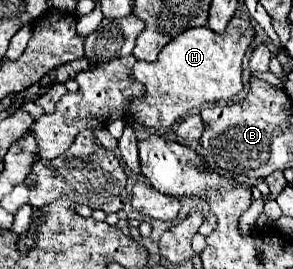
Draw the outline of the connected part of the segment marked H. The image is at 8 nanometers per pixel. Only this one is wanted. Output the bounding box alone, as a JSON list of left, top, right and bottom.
[128,16,256,128]

